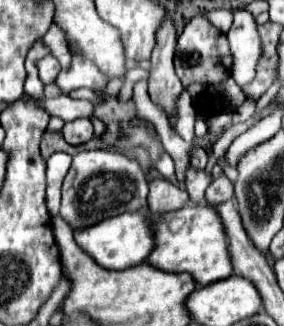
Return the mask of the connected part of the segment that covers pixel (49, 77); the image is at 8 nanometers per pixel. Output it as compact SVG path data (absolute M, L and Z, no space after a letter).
M53 55L43 57L37 67L39 67L39 79L43 83L53 83L55 77L57 77L57 73L61 71L61 65L59 65L59 61Z

